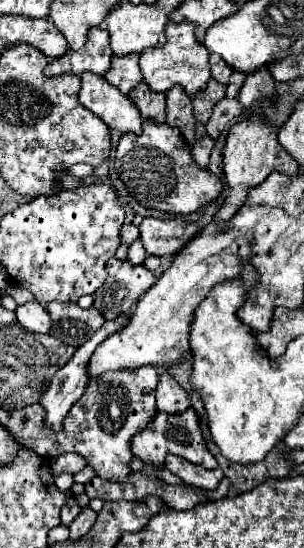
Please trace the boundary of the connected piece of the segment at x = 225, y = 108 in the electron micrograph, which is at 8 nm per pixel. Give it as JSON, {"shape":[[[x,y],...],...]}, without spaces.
{"shape":[[[224,98],[222,102],[218,102],[218,106],[214,106],[214,110],[212,110],[210,122],[206,124],[208,136],[210,136],[212,140],[216,140],[216,136],[224,130],[224,126],[226,126],[228,122],[232,122],[234,118],[240,118],[242,112],[244,112],[244,108],[240,106],[238,98]]]}

